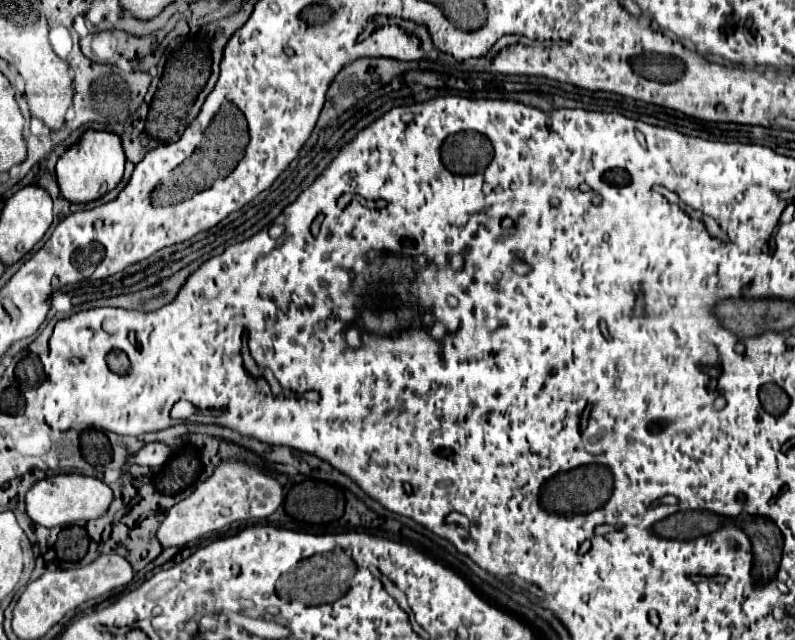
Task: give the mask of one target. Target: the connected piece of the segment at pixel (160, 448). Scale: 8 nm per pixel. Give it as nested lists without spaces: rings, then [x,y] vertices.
[[[151,442],[145,444],[135,456],[129,458],[129,464],[139,464],[139,466],[163,466],[171,460],[173,456],[173,446],[165,442]]]

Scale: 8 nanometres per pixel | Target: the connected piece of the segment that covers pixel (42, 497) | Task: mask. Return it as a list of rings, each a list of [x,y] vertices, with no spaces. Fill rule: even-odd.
[[[59,474],[53,478],[39,480],[27,492],[27,498],[25,498],[29,518],[35,524],[45,528],[101,518],[107,512],[111,500],[113,500],[113,492],[105,482],[91,476],[81,476],[81,474]]]

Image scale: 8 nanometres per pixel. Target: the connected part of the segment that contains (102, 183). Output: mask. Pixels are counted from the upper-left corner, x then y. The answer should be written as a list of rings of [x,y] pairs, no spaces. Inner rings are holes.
[[[87,130],[81,136],[81,140],[57,160],[57,184],[61,196],[71,204],[93,202],[121,182],[123,166],[125,166],[125,154],[119,136],[113,132]]]

